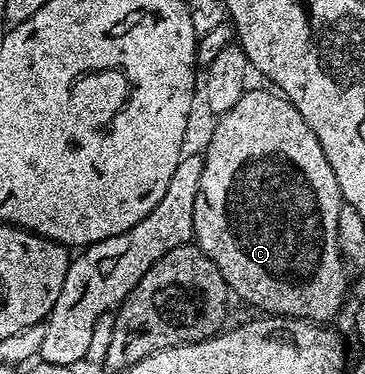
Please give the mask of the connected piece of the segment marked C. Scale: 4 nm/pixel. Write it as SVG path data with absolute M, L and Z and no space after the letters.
M244 91L241 101L233 105L223 115L218 116L215 128L211 131L211 140L207 143L207 152L202 152L203 168L199 192L193 204L193 231L194 246L199 247L221 269L221 277L225 277L228 288L239 299L244 299L251 307L260 307L260 312L271 317L286 317L288 319L310 319L312 323L326 324L343 307L343 298L347 295L347 271L343 255L339 252L339 234L337 233L337 221L339 210L343 207L343 194L339 191L337 177L325 157L325 149L321 149L321 141L305 125L305 117L297 113L297 109L288 99L271 91Z

